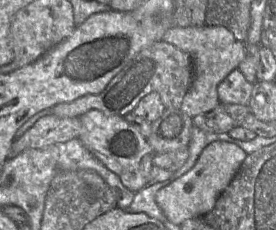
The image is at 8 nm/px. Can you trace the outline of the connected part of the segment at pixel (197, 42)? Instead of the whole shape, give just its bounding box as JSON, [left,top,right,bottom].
[162,24,246,118]

